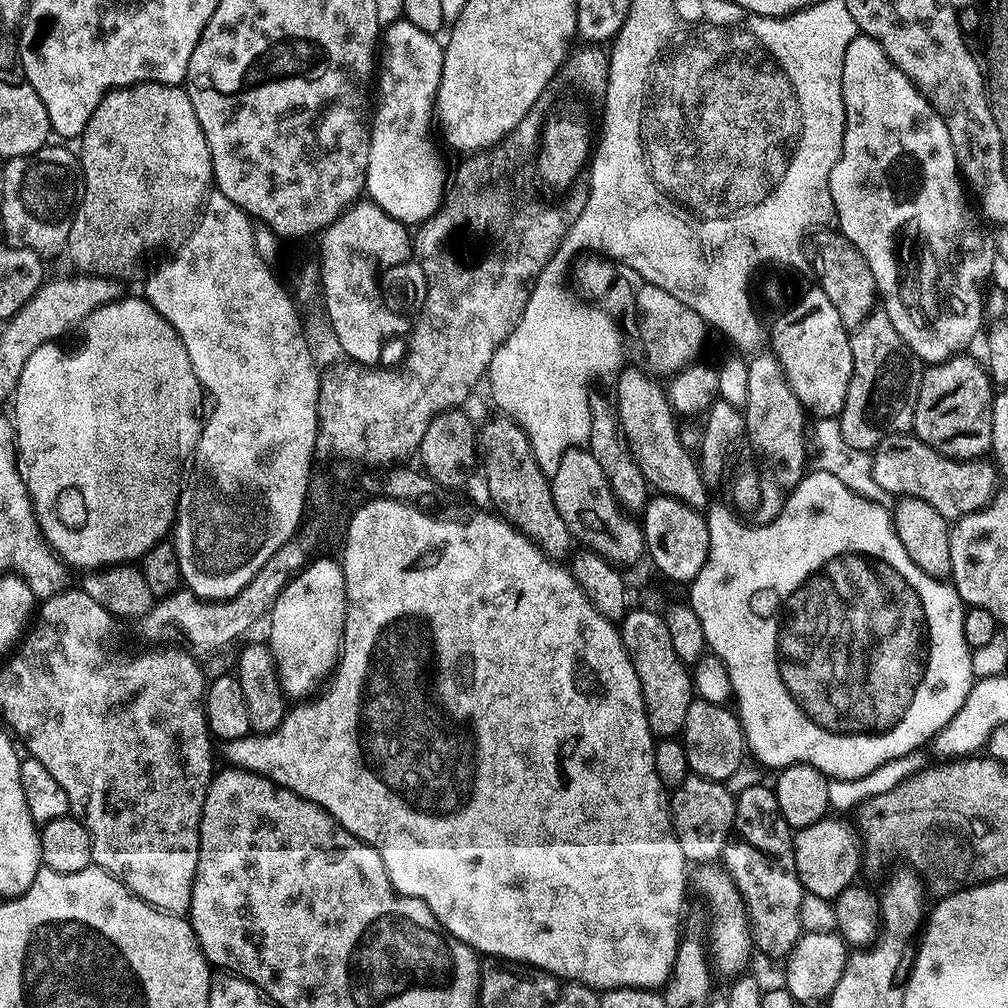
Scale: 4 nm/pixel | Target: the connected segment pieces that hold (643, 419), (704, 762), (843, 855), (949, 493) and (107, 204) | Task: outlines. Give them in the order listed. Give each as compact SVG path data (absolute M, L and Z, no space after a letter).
M625 367L614 384L617 416L635 464L642 470L649 487L659 495L673 497L696 512L703 513L710 504L709 487L703 480L695 457L691 457L682 446L675 424L676 416L668 403L665 389L661 385L659 387L647 371L641 370Z
M693 699L690 710L686 710L686 722L682 733L689 773L707 780L728 782L728 779L744 764L746 741L740 717L731 707Z
M825 818L805 828L795 829L792 838L792 849L794 850L794 862L796 863L796 876L805 892L818 894L818 898L835 901L836 896L842 894L842 890L849 888L857 879L856 875L862 872L862 846L849 825L848 829L842 821L832 819Z
M905 434L902 436L887 436L882 442L878 442L875 448L870 452L872 458L872 474L879 486L892 495L893 498L903 498L913 496L938 510L942 518L949 522L955 522L966 514L977 512L978 509L984 508L988 501L992 499L997 491L998 472L991 463L983 464L983 459L974 460L952 460L949 456L942 456L935 452L930 446L923 444L921 440L916 439L915 435Z
M146 82L145 84L132 84L129 88L114 88L107 92L98 102L94 114L88 119L88 125L83 136L79 137L78 144L80 144L78 155L80 169L84 172L84 183L82 185L80 210L76 213L74 226L70 230L66 256L72 259L72 264L76 267L73 269L79 270L81 273L107 276L109 280L127 282L139 274L140 267L144 264L144 252L156 252L159 248L164 247L168 247L169 250L179 248L200 220L202 209L205 207L210 196L210 189L214 184L210 146L206 142L206 134L198 122L198 114L194 114L194 106L188 97L187 87L179 84Z

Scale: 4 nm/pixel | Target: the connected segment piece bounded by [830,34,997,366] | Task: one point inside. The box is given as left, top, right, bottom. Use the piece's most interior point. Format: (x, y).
(898, 193)

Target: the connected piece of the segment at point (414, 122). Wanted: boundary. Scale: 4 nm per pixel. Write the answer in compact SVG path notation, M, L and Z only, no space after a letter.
M403 18L395 20L394 23L387 25L382 32L382 47L378 52L378 92L380 88L380 105L375 105L372 118L372 137L370 138L370 166L368 167L368 177L364 183L367 199L375 201L382 210L398 222L406 226L419 226L424 221L429 220L439 210L444 203L444 193L446 191L446 179L444 180L444 164L440 161L440 156L436 153L436 144L432 141L432 120L434 124L434 109L436 106L436 91L442 78L442 62L444 61L444 49L441 41L435 35L420 30Z

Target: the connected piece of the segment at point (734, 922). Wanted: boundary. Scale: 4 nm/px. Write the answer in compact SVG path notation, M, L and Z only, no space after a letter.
M704 862L690 872L690 888L708 911L708 942L706 953L711 967L727 978L736 978L745 971L748 959L754 956L752 926L748 921L748 908L742 894L727 868L716 862Z

